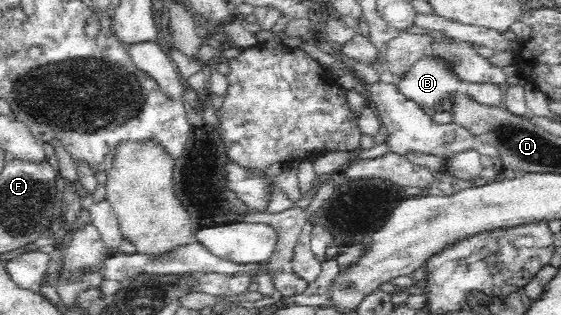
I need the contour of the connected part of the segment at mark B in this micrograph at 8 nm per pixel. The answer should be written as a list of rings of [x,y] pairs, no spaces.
[[[422,57],[398,78],[395,86],[398,93],[413,101],[420,110],[432,112],[444,97],[459,92],[459,84],[442,62]]]

